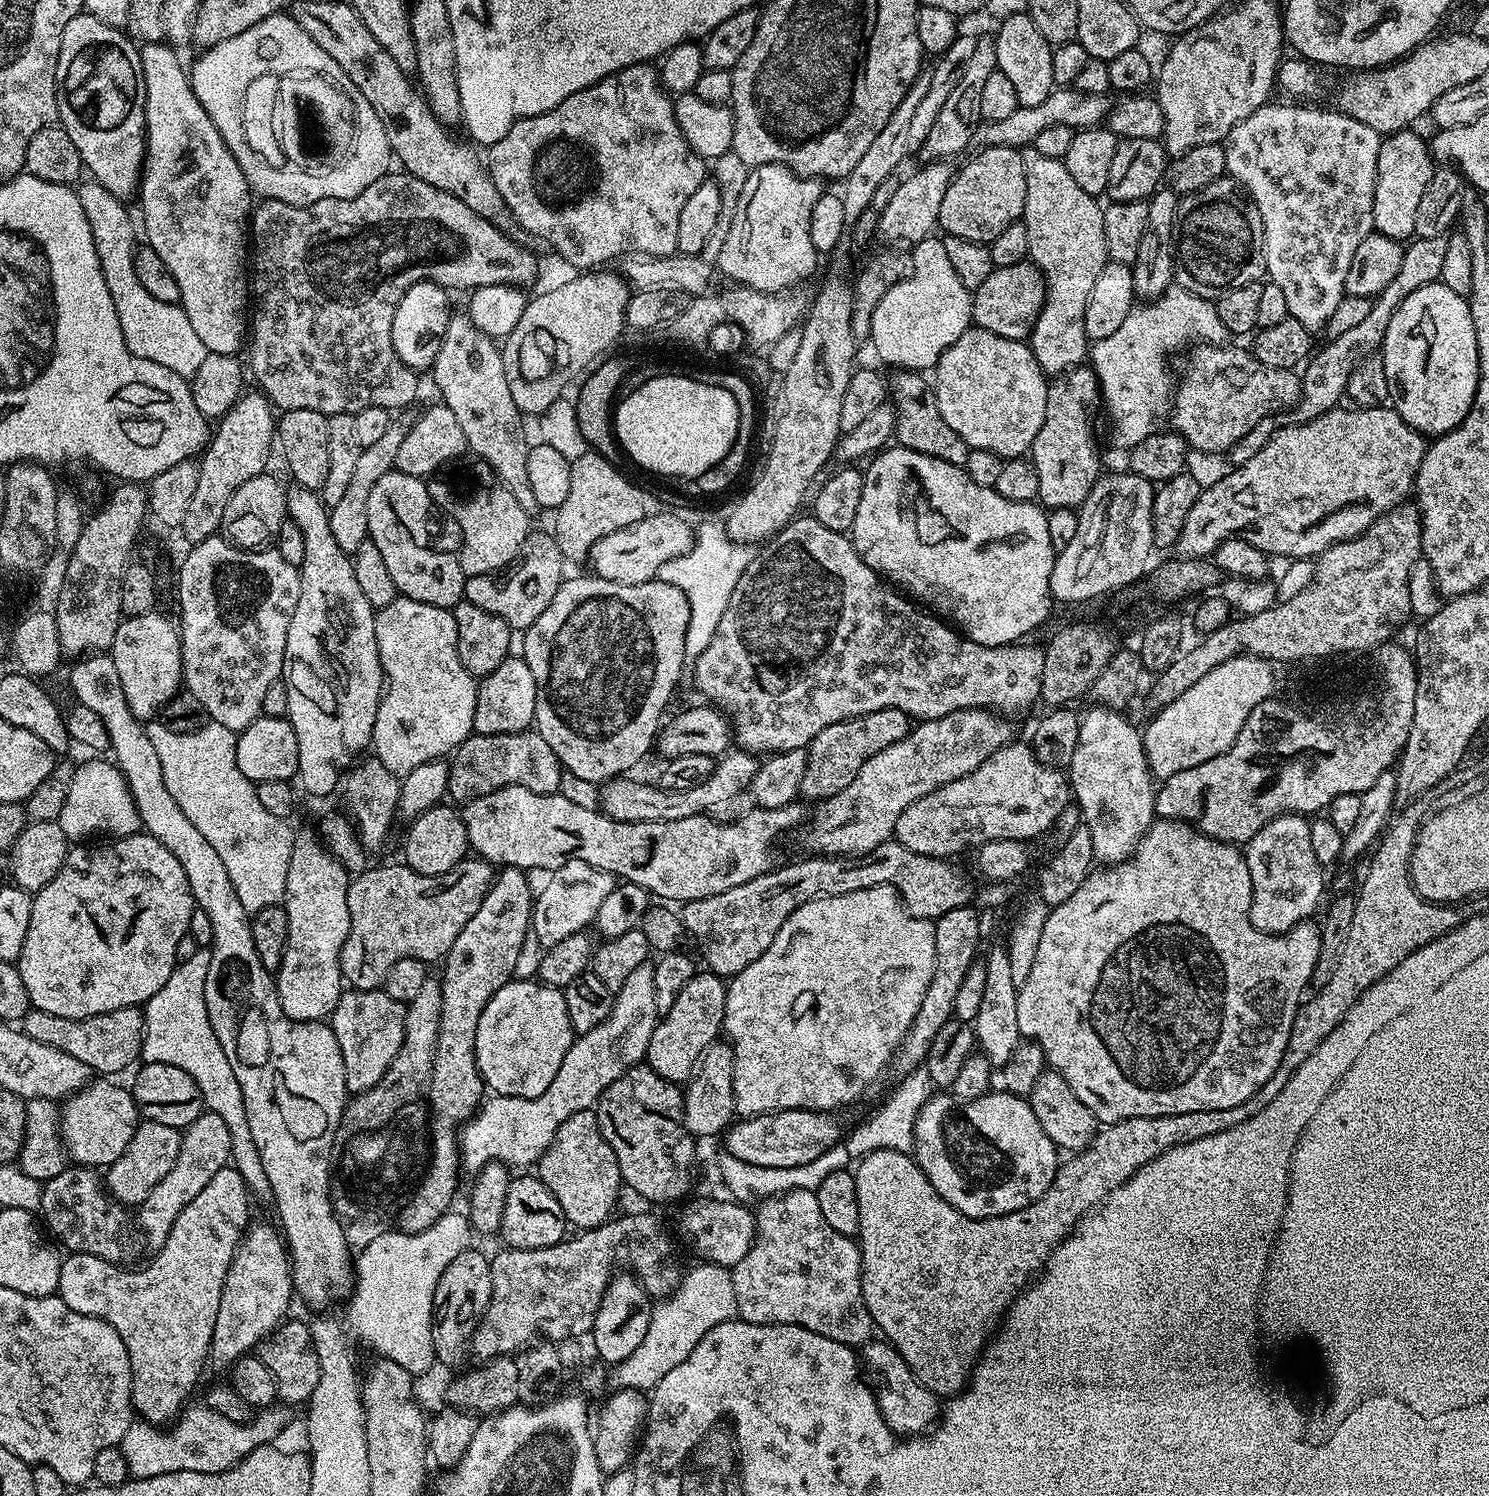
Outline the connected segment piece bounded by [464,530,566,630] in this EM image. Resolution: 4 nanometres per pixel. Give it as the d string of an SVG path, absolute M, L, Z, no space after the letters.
M536 530L529 531L526 542L522 542L518 560L499 572L467 577L464 599L474 606L482 606L482 610L490 610L490 614L502 618L514 630L526 630L550 606L554 594L558 594L558 586L566 576L566 564L555 535L547 536Z

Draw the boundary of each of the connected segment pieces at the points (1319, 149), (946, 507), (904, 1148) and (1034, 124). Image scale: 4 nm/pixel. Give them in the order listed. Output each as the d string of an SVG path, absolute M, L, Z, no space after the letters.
M1269 102L1262 105L1258 110L1254 110L1254 114L1250 114L1250 118L1242 118L1242 122L1238 122L1238 126L1234 126L1234 130L1230 130L1230 134L1222 142L1224 145L1224 153L1226 154L1226 166L1228 167L1227 175L1235 180L1240 185L1241 189L1250 197L1253 204L1255 204L1258 214L1262 214L1262 230L1264 231L1264 270L1267 279L1274 286L1279 286L1282 290L1282 295L1286 298L1286 310L1289 316L1294 317L1298 322L1302 322L1302 326L1306 326L1310 330L1327 329L1328 319L1334 310L1338 310L1338 302L1342 302L1342 298L1346 294L1346 274L1350 271L1350 262L1354 262L1354 253L1358 251L1358 246L1362 242L1362 238L1366 238L1373 232L1372 219L1374 218L1374 186L1376 185L1376 175L1378 174L1378 150L1380 149L1380 141L1382 139L1381 133L1370 130L1370 126L1366 126L1366 122L1358 122L1354 118L1350 118L1345 112L1339 110L1331 110L1327 112L1324 108L1304 108L1308 106L1301 106L1296 102L1284 102L1288 104L1275 104Z
M889 446L879 454L873 455L870 463L872 465L869 468L863 469L862 502L858 502L858 514L854 517L854 526L850 533L851 542L858 550L862 562L866 562L866 566L870 566L870 570L877 572L885 581L899 586L909 597L915 598L921 605L927 606L933 613L939 614L945 621L951 622L968 639L978 642L982 646L1015 644L1031 637L1028 635L1051 614L1052 607L1054 607L1050 578L1058 550L1050 542L1048 512L1039 503L1031 500L1014 502L1010 498L1002 498L996 492L995 487L988 488L974 482L961 465L947 464L942 462L942 458L918 454L909 448Z
M922 1066L912 1072L905 1073L888 1100L868 1119L860 1123L848 1136L844 1143L847 1146L849 1159L858 1160L874 1150L894 1150L909 1153L915 1145L913 1130L917 1116L934 1092L934 1085L929 1072Z
M1074 86L1057 87L1050 94L1050 98L1039 103L1038 106L1018 107L1014 114L1010 114L1001 120L986 120L977 127L976 133L972 135L972 144L977 149L993 148L1005 144L1007 148L1023 149L1031 146L1034 138L1038 138L1041 130L1047 130L1049 126L1065 124L1074 130L1082 128L1095 128L1107 117L1110 107L1108 96L1095 96L1094 94L1082 94Z

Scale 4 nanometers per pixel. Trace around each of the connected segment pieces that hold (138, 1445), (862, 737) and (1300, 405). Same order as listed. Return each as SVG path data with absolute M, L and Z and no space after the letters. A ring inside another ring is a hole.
M207 1406L192 1407L185 1407L180 1413L171 1425L172 1432L164 1432L168 1430L146 1420L133 1419L118 1445L122 1454L126 1454L129 1477L141 1480L154 1478L158 1474L174 1474L178 1470L225 1472L254 1449L273 1443L277 1439L275 1436L288 1424L289 1409L284 1406L265 1408L253 1415L247 1424L235 1424Z
M874 710L865 716L850 718L838 722L834 726L826 726L822 734L815 736L806 749L808 761L806 774L802 774L800 796L805 801L823 802L834 794L846 790L854 778L858 778L858 770L874 758L886 746L894 746L894 742L902 742L910 730L910 718L902 710Z
M1444 236L1438 238L1416 238L1405 247L1402 254L1402 266L1398 266L1398 274L1394 274L1394 279L1387 284L1386 290L1382 290L1380 295L1372 300L1372 309L1358 326L1351 330L1346 330L1346 334L1338 334L1331 337L1324 349L1317 351L1303 365L1302 375L1300 376L1300 400L1296 403L1295 408L1290 408L1286 412L1278 412L1275 416L1262 418L1250 434L1238 438L1234 446L1230 449L1232 464L1239 466L1254 458L1270 438L1280 428L1285 428L1291 424L1305 424L1322 414L1326 414L1331 408L1337 407L1345 399L1350 374L1360 365L1360 361L1366 356L1370 356L1381 351L1384 339L1386 338L1386 326L1390 326L1392 312L1398 310L1398 306L1414 290L1418 290L1427 284L1435 284L1442 274L1442 258L1446 255L1447 239ZM1320 352L1320 353L1319 353ZM1341 399L1341 400L1340 400Z

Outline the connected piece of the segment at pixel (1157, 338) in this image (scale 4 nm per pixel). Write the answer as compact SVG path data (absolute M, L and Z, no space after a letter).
M1171 284L1162 295L1133 306L1130 314L1122 321L1122 326L1114 330L1106 338L1095 341L1090 348L1090 366L1095 369L1096 376L1100 379L1102 402L1108 406L1112 415L1112 436L1121 450L1138 446L1142 438L1150 438L1160 427L1160 422L1167 417L1172 405L1175 389L1175 379L1172 372L1166 367L1168 355L1196 343L1225 343L1229 339L1229 332L1219 318L1215 301L1209 297L1194 295L1184 287Z

